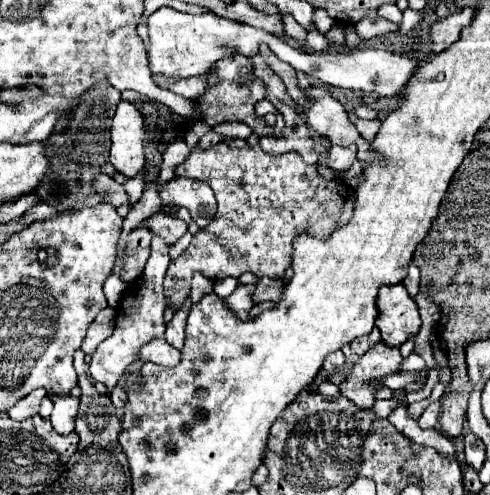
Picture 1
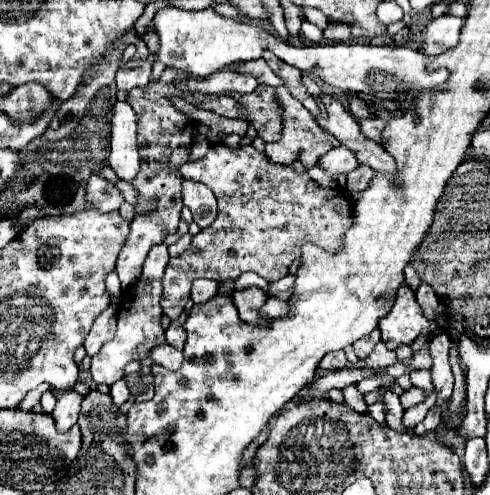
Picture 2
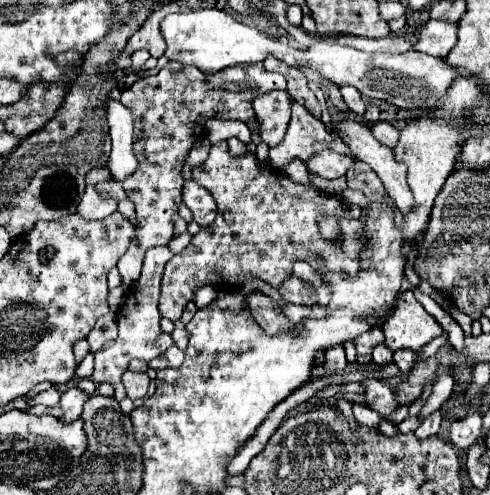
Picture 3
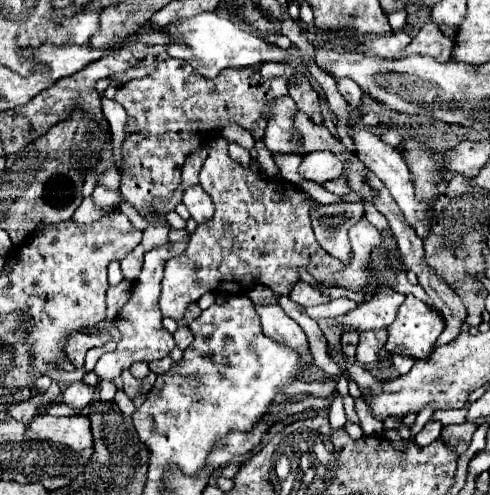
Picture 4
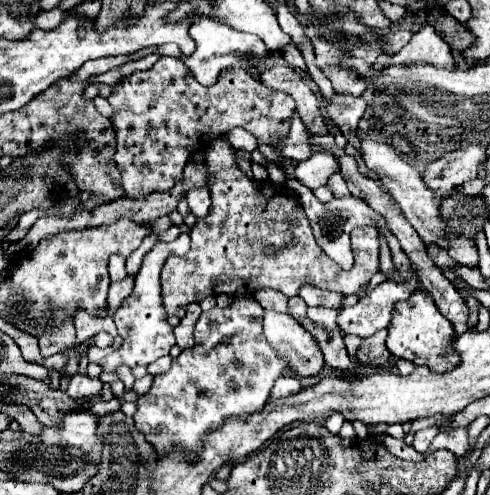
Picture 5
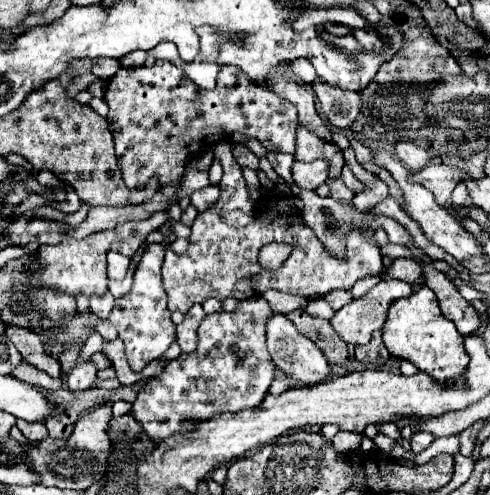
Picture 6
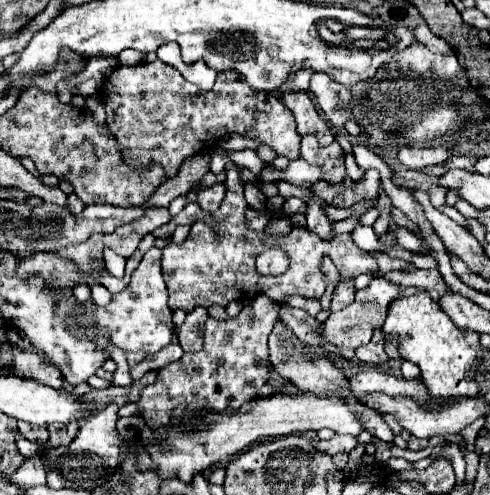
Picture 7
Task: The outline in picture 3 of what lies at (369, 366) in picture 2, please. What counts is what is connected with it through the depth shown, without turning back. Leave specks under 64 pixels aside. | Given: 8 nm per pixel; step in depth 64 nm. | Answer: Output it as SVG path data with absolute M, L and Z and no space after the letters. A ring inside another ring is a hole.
M384 344L376 346L374 348L374 364L376 366L384 366L384 364L390 364L392 362L392 350L386 348Z

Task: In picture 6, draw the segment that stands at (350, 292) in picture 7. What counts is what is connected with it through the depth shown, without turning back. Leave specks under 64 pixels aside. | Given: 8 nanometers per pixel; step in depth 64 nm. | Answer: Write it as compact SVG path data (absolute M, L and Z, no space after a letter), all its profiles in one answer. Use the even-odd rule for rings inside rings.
M336 290L336 292L328 292L322 296L324 302L328 302L328 306L332 310L340 310L342 306L350 304L352 302L352 294L350 292L344 292L344 290Z

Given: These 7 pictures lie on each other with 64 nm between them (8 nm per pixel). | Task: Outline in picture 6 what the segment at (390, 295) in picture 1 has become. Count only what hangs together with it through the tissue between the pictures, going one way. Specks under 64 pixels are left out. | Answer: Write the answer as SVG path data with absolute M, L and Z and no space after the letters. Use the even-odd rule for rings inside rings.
M426 286L408 298L396 300L390 306L388 322L384 324L382 332L384 344L392 356L412 362L418 370L424 370L442 384L450 384L452 380L456 380L468 364L468 354L462 346L464 336L458 334L456 326L442 316L434 292Z

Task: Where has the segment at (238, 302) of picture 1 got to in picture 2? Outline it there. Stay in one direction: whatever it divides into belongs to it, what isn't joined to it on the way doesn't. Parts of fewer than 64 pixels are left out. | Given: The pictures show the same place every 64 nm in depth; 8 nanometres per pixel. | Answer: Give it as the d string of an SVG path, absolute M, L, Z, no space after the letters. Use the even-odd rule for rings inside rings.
M250 286L250 288L244 288L244 290L236 290L232 294L232 300L234 300L234 306L238 308L240 320L244 320L248 324L264 324L264 320L268 318L268 316L258 314L262 304L266 302L266 296L260 288Z

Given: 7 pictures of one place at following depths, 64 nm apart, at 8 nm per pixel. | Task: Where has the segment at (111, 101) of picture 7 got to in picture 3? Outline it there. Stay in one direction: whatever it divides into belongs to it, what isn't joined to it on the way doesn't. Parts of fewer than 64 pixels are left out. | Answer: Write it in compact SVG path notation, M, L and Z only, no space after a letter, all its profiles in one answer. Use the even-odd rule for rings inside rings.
M168 62L156 76L144 78L136 84L132 84L130 88L122 90L122 104L128 106L134 114L134 152L138 158L138 170L124 180L124 190L128 192L128 198L134 202L136 206L136 216L138 216L138 224L136 224L136 236L132 240L132 244L128 246L128 250L124 252L124 256L120 256L118 260L118 270L122 276L122 284L124 286L132 286L138 278L140 278L140 270L142 270L142 262L146 256L146 250L152 246L166 246L172 236L174 236L174 222L172 218L178 214L178 206L182 204L182 164L192 148L192 144L198 140L198 130L204 126L206 118L230 118L230 120L242 120L244 124L248 124L248 128L252 132L258 132L258 124L256 124L256 114L252 110L252 98L256 94L268 92L268 90L286 90L286 78L282 74L274 74L268 72L262 62L260 64L248 64L248 66L232 66L232 68L224 68L222 72L216 74L202 74L196 66L184 66L178 62ZM222 82L240 82L240 84L250 84L252 92L228 92L222 90L220 84Z

